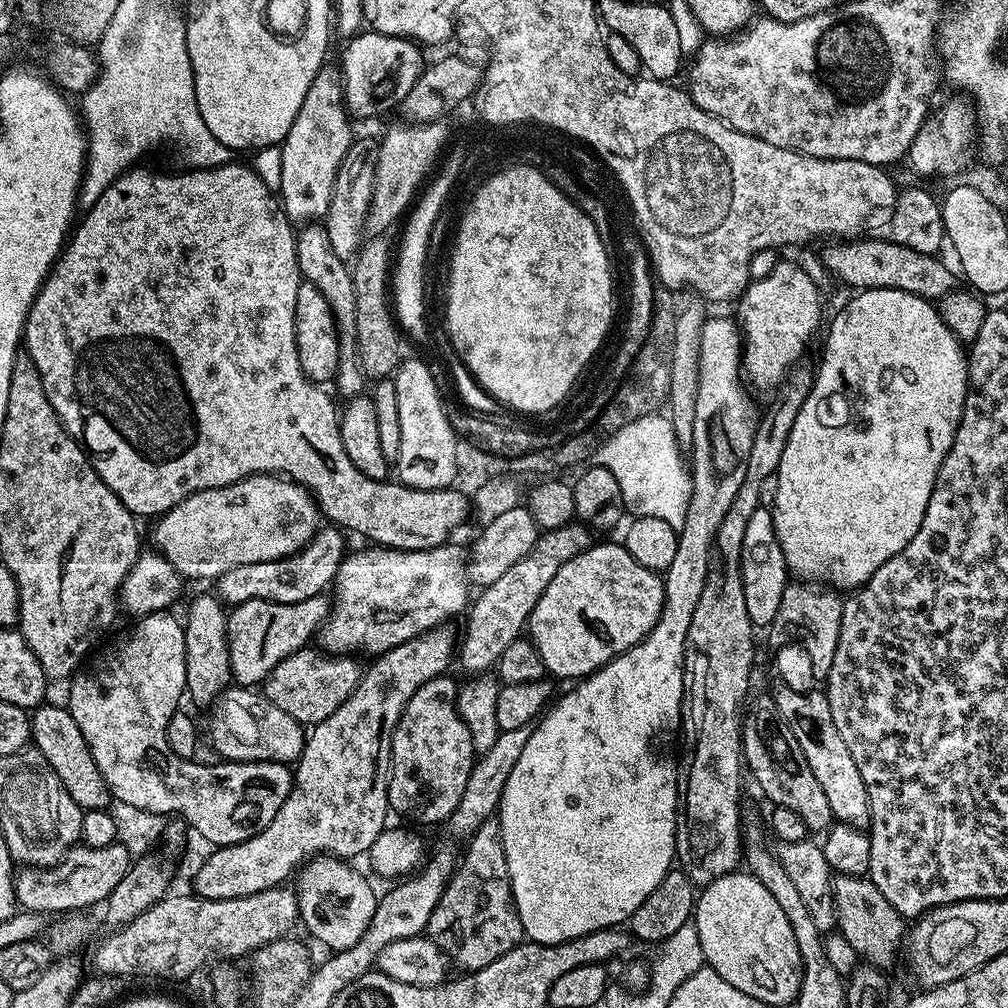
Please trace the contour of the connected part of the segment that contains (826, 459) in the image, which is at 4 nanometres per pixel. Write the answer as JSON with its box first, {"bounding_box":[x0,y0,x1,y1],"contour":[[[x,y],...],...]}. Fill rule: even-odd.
{"bounding_box":[771,288,968,590],"contour":[[[865,288],[853,296],[856,297],[845,302],[828,328],[820,369],[815,369],[810,394],[806,402],[802,402],[802,410],[798,410],[798,418],[794,418],[790,438],[786,438],[786,450],[782,450],[782,462],[776,471],[778,496],[771,506],[776,535],[780,538],[782,554],[788,560],[789,573],[793,577],[819,582],[824,586],[835,586],[840,590],[855,590],[868,581],[874,570],[890,562],[890,558],[894,558],[894,554],[902,551],[910,538],[914,538],[916,528],[922,526],[922,518],[926,518],[926,506],[936,485],[938,470],[954,442],[954,434],[960,425],[964,399],[968,393],[968,357],[965,345],[960,343],[950,326],[942,322],[939,307],[933,301],[918,294],[910,294],[906,290],[889,288]]]}

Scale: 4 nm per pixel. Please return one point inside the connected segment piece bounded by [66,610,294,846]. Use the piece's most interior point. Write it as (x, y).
(122, 705)

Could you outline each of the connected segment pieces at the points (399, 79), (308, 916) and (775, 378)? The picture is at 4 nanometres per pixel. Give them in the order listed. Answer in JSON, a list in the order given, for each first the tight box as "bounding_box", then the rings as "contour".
[{"bounding_box":[344,31,426,121],"contour":[[[361,31],[351,37],[344,48],[344,103],[357,121],[380,116],[391,108],[399,109],[406,94],[418,82],[426,67],[421,45],[403,36],[384,36],[381,32]]]},{"bounding_box":[295,854,372,953],"contour":[[[321,854],[309,859],[295,877],[299,919],[308,927],[309,934],[332,948],[333,953],[347,952],[353,948],[372,921],[372,888],[348,864],[351,863]]]},{"bounding_box":[734,259,824,390],"contour":[[[781,259],[766,278],[749,283],[736,306],[734,316],[742,333],[743,375],[753,389],[775,390],[799,365],[796,363],[803,358],[820,328],[820,319],[824,316],[820,288],[806,269]]]}]

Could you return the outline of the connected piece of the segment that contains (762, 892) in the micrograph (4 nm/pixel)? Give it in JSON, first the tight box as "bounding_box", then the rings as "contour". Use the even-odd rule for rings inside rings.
{"bounding_box":[694,870,802,1006],"contour":[[[737,870],[703,885],[694,905],[694,923],[705,965],[717,971],[730,986],[771,1006],[791,1005],[795,1001],[802,986],[802,954],[798,954],[798,941],[794,938],[794,930],[790,930],[790,921],[782,906],[778,906],[770,890],[766,890],[751,872]]]}

